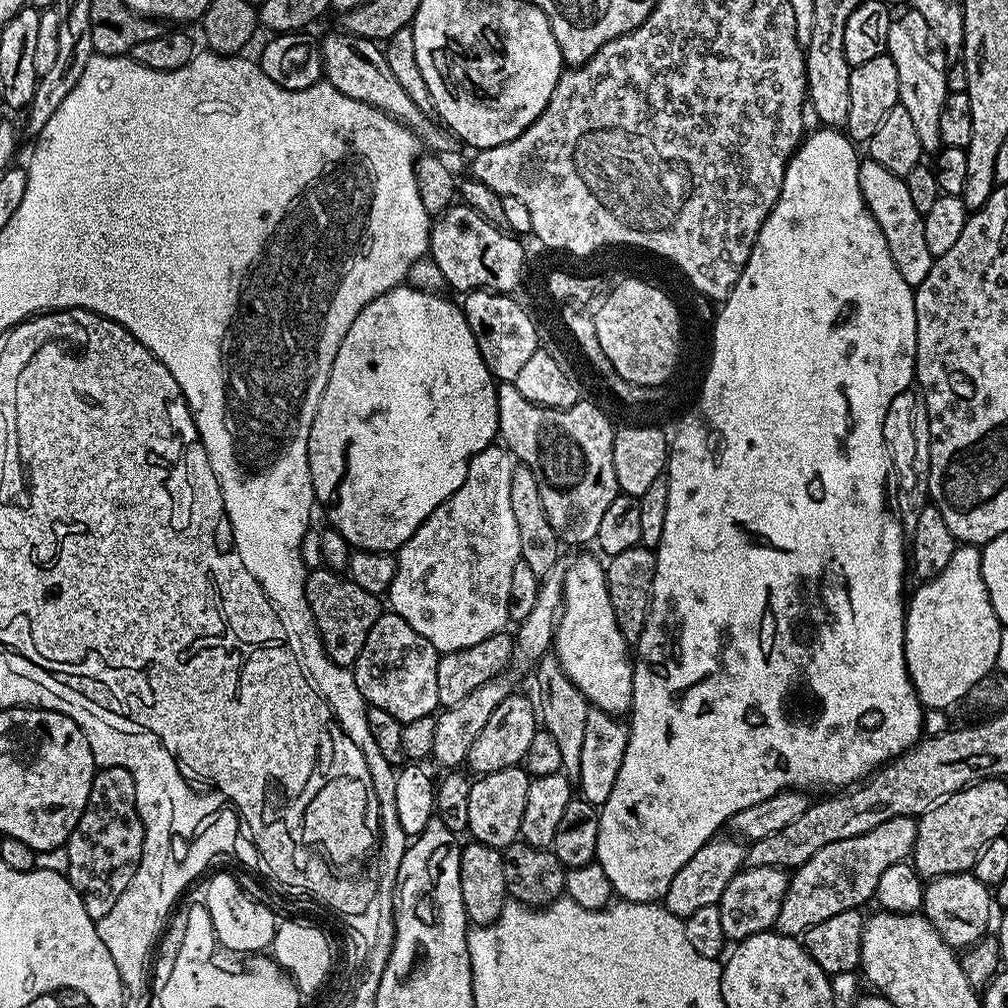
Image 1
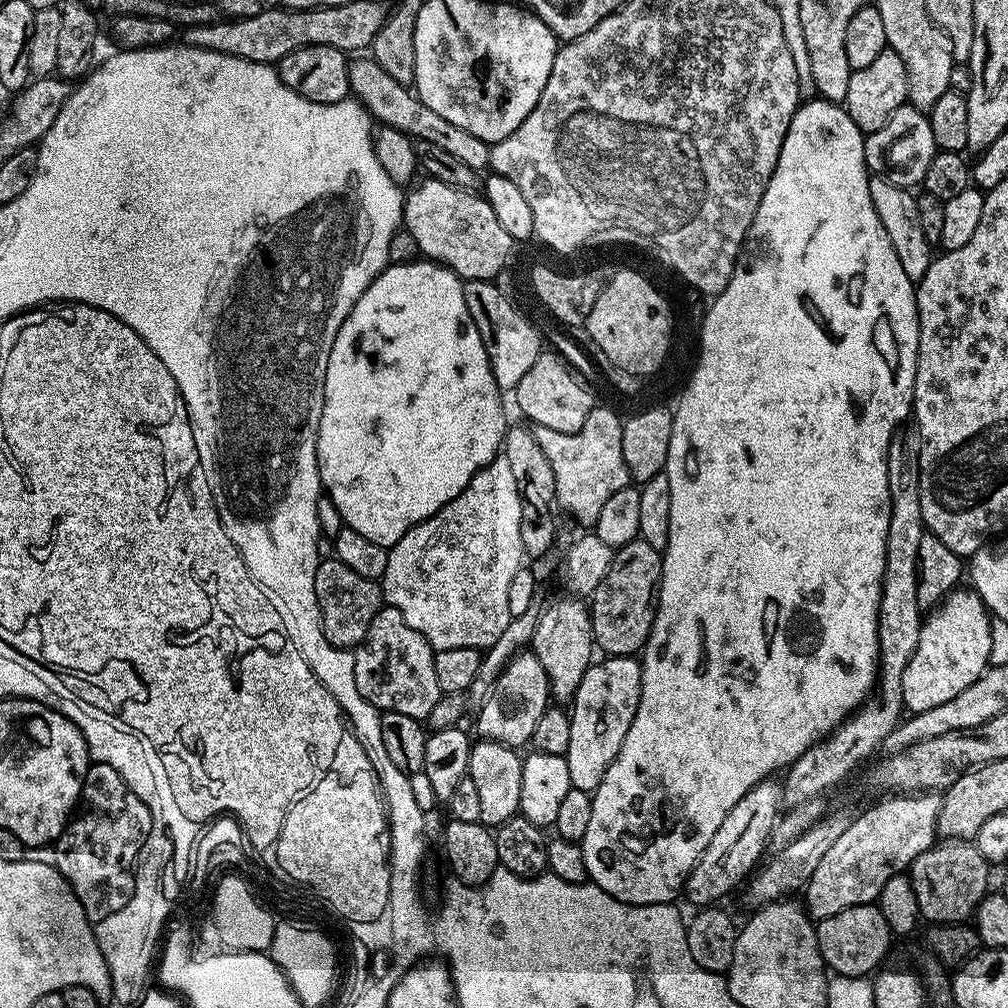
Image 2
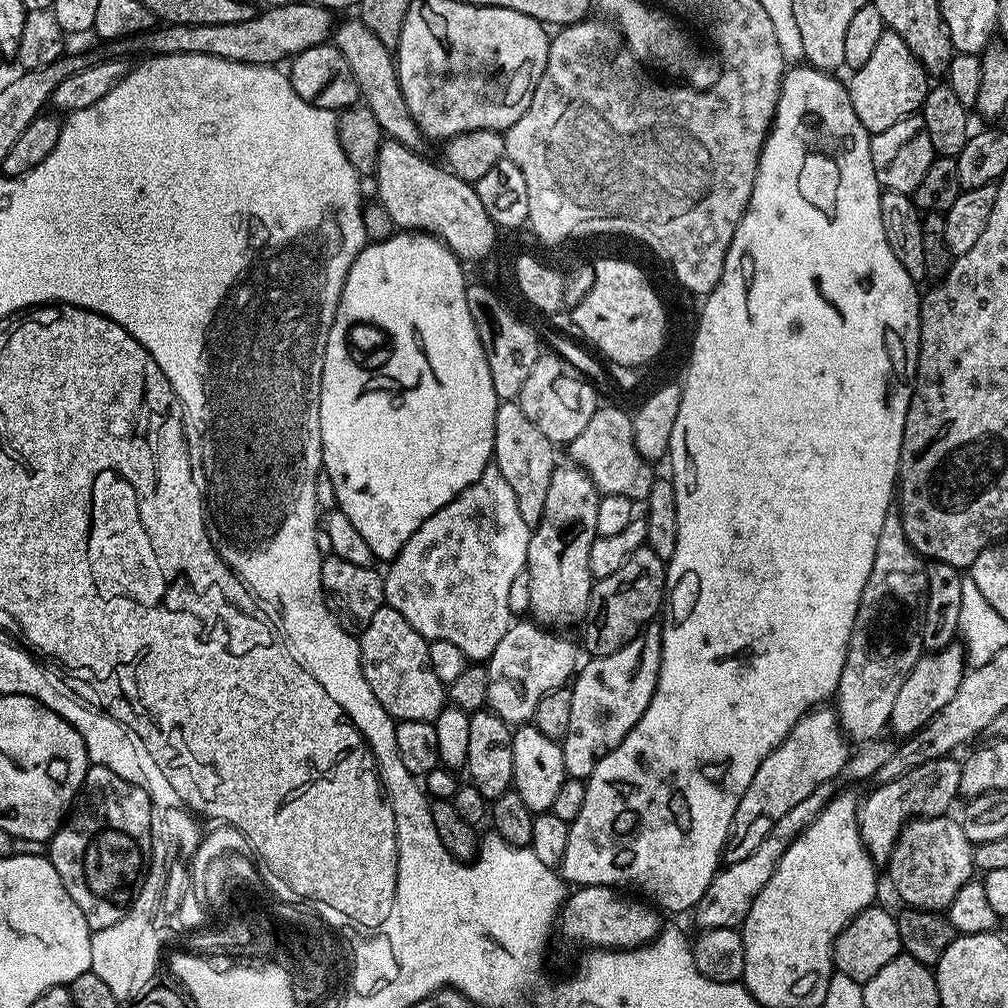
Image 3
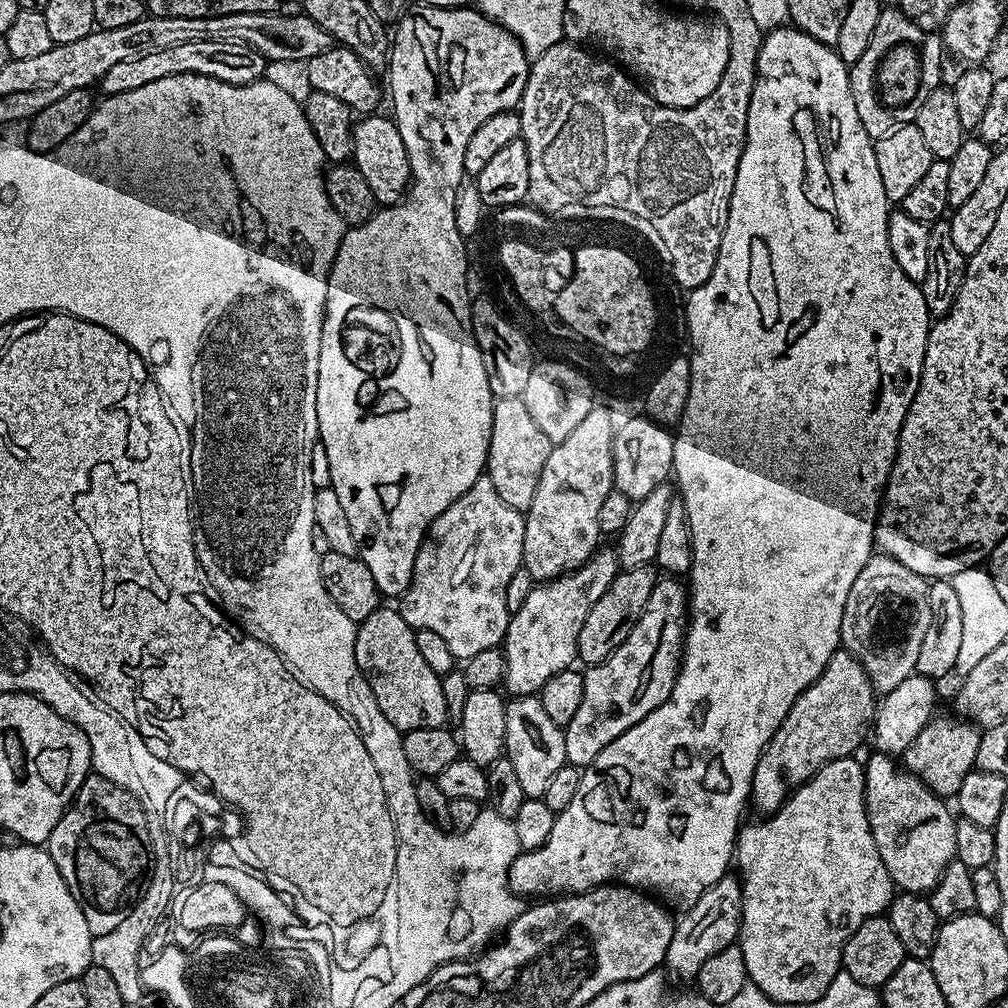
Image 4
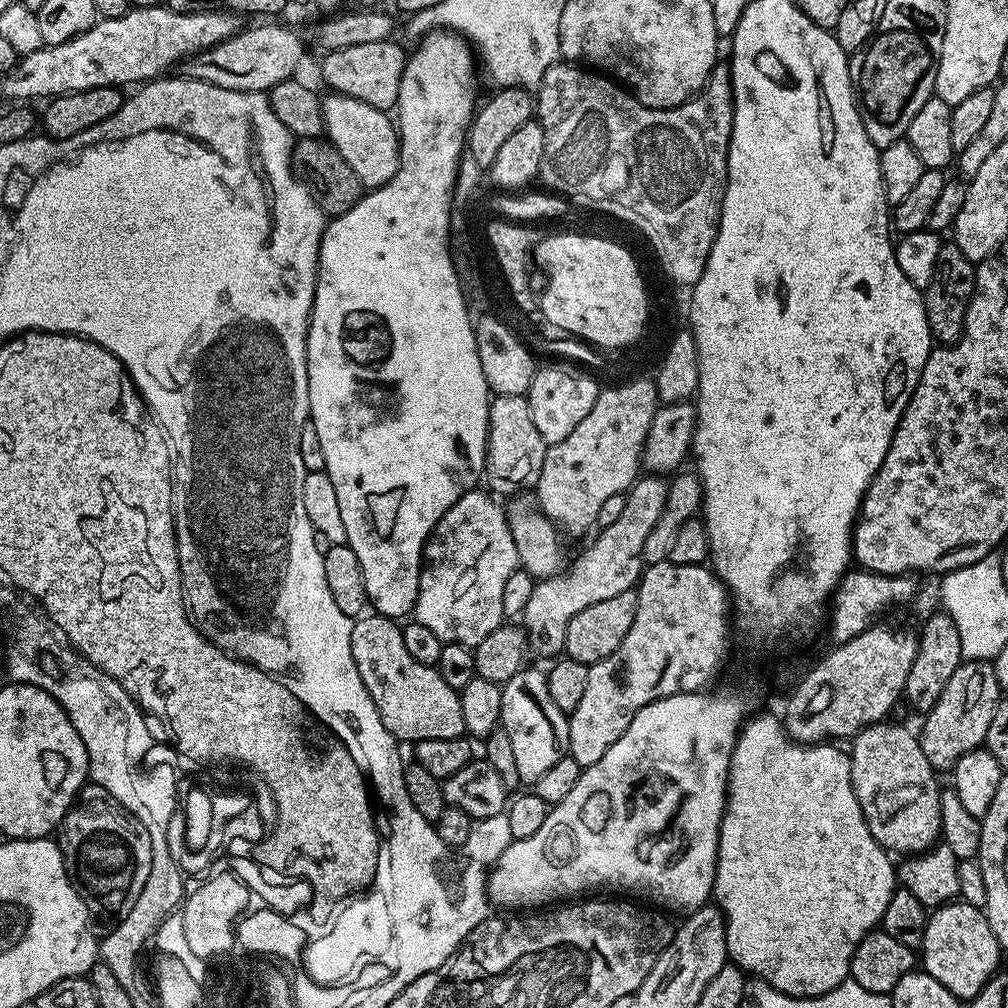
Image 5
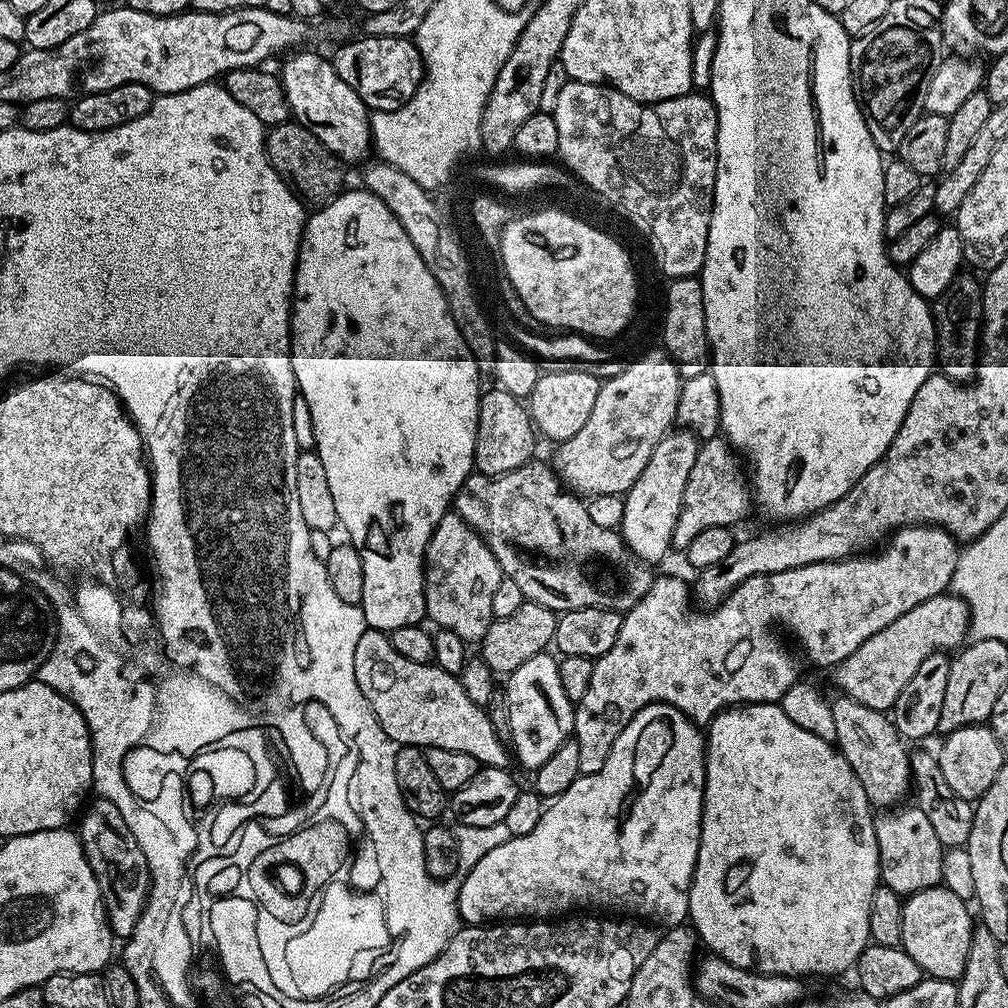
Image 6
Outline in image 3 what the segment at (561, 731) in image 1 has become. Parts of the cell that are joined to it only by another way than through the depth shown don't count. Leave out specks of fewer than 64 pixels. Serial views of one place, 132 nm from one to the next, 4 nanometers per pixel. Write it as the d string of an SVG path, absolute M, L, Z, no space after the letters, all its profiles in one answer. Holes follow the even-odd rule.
M557 466L550 478L550 490L546 494L546 507L542 518L532 528L532 537L528 543L528 562L526 571L530 574L530 616L541 626L551 626L564 630L567 624L579 625L588 612L588 603L594 577L590 570L590 546L596 541L598 526L598 502L601 493L597 492L594 482L583 468L575 466Z

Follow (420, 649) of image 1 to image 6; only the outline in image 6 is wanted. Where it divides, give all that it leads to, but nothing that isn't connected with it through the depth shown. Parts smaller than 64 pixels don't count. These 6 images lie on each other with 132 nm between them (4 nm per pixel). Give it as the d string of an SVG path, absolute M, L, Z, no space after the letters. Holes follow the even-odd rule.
M365 627L362 638L358 638L358 647L354 649L354 678L358 682L358 690L366 694L366 702L370 702L374 718L378 718L382 730L386 730L388 737L397 746L412 744L416 748L423 749L442 746L442 750L462 750L465 754L478 758L480 765L485 768L509 767L509 745L495 732L485 709L470 702L466 690L462 690L460 677L451 676L436 663L423 664L410 662L410 658L402 658L402 654L394 650L387 631Z

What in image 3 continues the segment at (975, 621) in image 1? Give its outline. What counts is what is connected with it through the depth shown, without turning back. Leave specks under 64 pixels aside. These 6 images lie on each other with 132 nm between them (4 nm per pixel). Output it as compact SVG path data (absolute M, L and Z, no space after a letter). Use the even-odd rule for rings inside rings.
M953 642L947 648L921 655L914 670L910 670L906 682L902 682L898 698L894 698L894 710L888 719L891 731L896 731L900 738L907 738L929 724L942 710L942 706L946 706L946 702L958 694L958 686L965 671L966 653L959 643Z

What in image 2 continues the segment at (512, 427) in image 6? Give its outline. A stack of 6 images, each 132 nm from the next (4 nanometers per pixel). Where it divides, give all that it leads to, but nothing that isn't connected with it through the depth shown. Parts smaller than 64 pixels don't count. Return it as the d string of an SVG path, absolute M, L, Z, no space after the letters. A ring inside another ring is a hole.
M509 427L505 431L502 455L506 462L510 462L510 471L514 473L514 483L518 486L518 498L522 502L522 546L525 553L532 557L546 555L556 538L556 520L552 517L556 483L554 470L550 470L550 461L546 459L546 454L542 454L542 446L538 446L535 431L528 428Z

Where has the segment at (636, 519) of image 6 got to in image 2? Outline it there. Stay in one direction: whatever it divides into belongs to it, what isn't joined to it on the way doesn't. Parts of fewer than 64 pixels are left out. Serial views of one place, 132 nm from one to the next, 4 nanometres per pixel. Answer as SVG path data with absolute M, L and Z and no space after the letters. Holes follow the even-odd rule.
M521 650L502 670L502 674L488 691L488 697L479 701L480 713L476 716L476 728L485 740L519 749L520 744L527 745L531 741L534 725L549 707L550 693L546 670L532 651Z

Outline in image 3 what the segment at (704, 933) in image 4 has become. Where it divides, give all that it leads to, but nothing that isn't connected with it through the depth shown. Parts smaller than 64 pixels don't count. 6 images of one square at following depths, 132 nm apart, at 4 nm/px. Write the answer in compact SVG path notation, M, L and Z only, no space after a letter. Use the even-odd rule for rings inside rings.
M831 783L818 786L810 794L810 798L802 798L802 802L798 802L798 806L787 811L771 827L769 834L766 834L766 838L762 840L757 849L752 850L741 861L727 864L717 871L710 886L707 887L705 894L696 903L692 912L692 918L695 918L699 929L736 928L743 923L749 914L754 898L761 893L762 887L766 886L771 874L774 874L774 870L777 868L782 854L789 848L790 842L794 842L796 835L802 830L806 830L806 826L810 826L810 822L814 822L816 815L832 799L834 795L832 787Z

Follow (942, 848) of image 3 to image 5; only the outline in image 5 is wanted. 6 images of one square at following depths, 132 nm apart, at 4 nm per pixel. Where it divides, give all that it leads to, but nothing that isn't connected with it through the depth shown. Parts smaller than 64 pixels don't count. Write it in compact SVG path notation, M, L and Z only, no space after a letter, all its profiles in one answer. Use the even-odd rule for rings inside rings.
M881 722L864 728L851 737L850 744L850 774L854 794L858 798L858 806L862 806L862 814L866 826L870 826L870 834L889 853L915 854L927 852L933 844L940 840L940 793L941 785L936 785L937 769L922 754L922 746L917 733L900 724Z

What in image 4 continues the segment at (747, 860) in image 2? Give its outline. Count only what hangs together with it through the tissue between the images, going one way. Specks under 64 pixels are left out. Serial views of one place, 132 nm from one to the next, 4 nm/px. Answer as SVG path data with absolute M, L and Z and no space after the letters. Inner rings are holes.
M837 650L826 662L822 674L790 706L790 714L778 726L774 738L764 748L763 754L758 758L758 766L754 770L752 779L752 794L750 797L751 807L756 807L760 814L771 814L778 811L784 805L790 795L788 780L792 786L805 784L812 775L824 764L835 760L841 760L844 756L852 756L855 748L863 742L864 736L869 735L872 727L872 720L876 717L876 705L878 693L872 687L872 679L866 674L866 670L858 662L856 656L849 652Z

